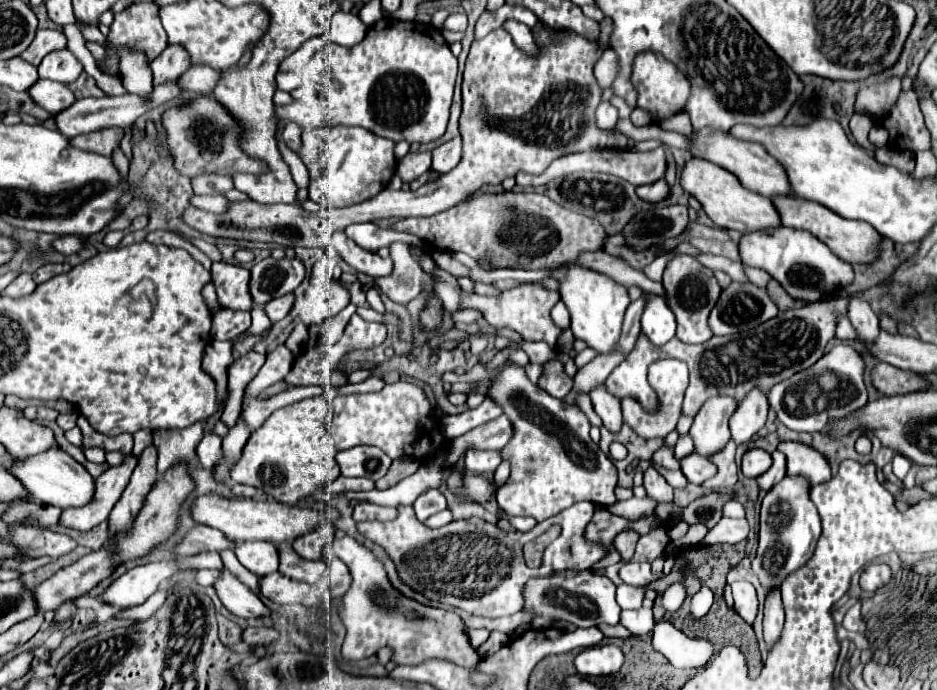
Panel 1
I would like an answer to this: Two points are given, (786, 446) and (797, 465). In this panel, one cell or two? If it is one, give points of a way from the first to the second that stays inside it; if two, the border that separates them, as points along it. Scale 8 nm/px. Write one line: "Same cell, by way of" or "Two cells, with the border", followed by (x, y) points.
Same cell, by way of (795, 456)

